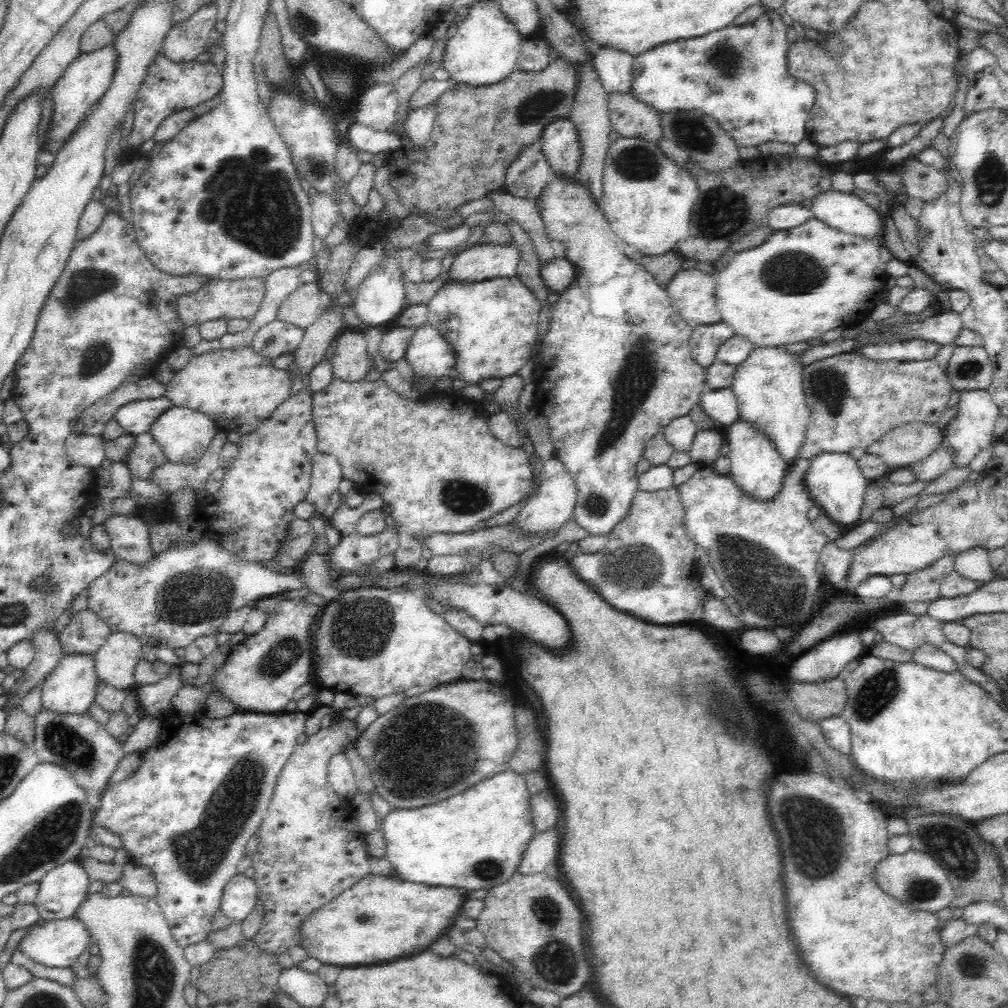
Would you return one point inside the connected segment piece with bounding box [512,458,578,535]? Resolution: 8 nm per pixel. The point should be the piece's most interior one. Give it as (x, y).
(552, 504)

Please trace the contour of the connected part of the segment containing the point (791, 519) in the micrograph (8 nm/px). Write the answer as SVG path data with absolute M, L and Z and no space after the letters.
M810 458L794 460L785 472L780 492L778 492L774 498L769 499L760 499L756 496L751 496L748 492L744 492L740 485L734 482L730 474L717 473L711 466L701 466L686 482L677 487L678 495L680 495L680 506L683 508L684 532L688 535L689 540L697 547L703 548L709 553L711 562L716 560L716 570L724 570L726 572L727 580L722 580L722 584L727 590L727 596L732 597L739 604L741 608L740 617L743 619L747 630L764 628L772 631L778 627L790 628L790 626L792 626L792 629L796 629L808 620L811 620L814 614L818 612L818 608L812 608L812 606L814 606L816 600L818 600L818 590L820 590L823 578L816 573L816 564L819 562L820 551L824 544L826 544L827 538L812 526L812 521L808 518L808 511L815 505L814 499L811 498L810 492L808 492L804 484L804 476L810 463Z

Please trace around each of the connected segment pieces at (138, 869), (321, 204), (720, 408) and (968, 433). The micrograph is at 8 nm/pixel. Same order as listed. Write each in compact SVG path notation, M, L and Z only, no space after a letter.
M132 861L124 865L124 872L120 878L125 893L143 896L155 900L158 896L158 883L150 868L138 865Z
M317 194L312 201L312 233L318 244L331 232L332 227L340 220L340 213L336 207L337 198L331 194Z
M730 387L704 390L699 396L699 405L710 418L723 426L739 418L738 401Z
M961 390L958 393L958 406L956 417L945 426L943 436L946 444L956 450L954 465L968 465L976 453L984 447L991 446L992 431L996 418L999 416L999 408L995 405L991 394L984 390Z

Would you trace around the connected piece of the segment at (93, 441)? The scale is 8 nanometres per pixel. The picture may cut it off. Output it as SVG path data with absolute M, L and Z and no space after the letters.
M73 432L65 443L66 452L79 465L96 468L105 457L105 448L100 435Z

